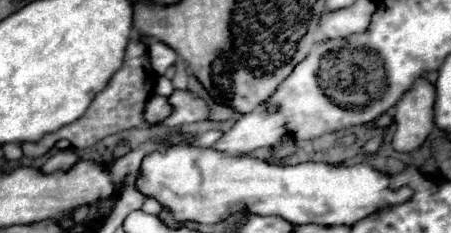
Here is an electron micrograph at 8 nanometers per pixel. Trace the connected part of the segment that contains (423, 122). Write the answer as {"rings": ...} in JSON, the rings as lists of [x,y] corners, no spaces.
{"rings":[[[417,78],[415,86],[395,104],[395,136],[393,148],[399,152],[413,152],[433,130],[435,84],[427,78]]]}

